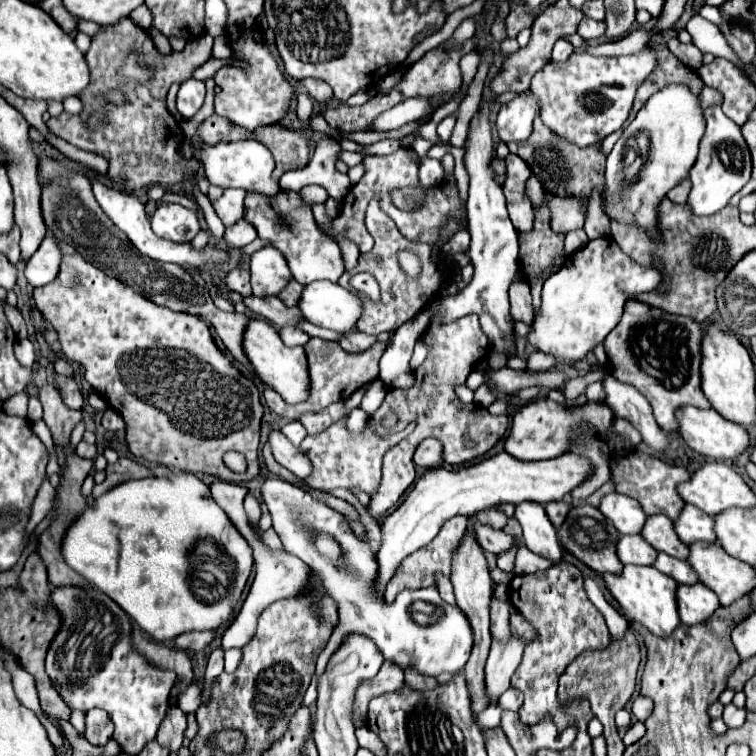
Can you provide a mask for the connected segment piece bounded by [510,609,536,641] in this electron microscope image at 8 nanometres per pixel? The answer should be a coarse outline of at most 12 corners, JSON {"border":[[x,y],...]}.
{"border":[[516,609],[510,613],[510,629],[532,641],[534,629]]}

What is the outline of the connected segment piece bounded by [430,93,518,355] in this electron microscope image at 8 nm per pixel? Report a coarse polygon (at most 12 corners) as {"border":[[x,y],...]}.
{"border":[[492,99],[470,119],[468,257],[474,277],[440,297],[430,325],[480,315],[508,355],[514,229],[496,181]]}

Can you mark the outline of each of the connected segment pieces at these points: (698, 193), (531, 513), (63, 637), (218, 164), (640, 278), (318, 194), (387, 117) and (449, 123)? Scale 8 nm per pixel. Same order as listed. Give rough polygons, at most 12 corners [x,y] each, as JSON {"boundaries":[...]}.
{"boundaries":[[[720,105],[690,169],[688,205],[714,215],[750,179],[740,127]],[[518,503],[524,545],[552,563],[562,545],[542,505]],[[54,587],[46,673],[70,709],[108,711],[138,755],[176,673],[136,651],[94,587]],[[252,139],[194,151],[210,183],[276,195],[270,151]],[[612,237],[546,279],[526,339],[558,365],[582,361],[654,291],[656,269]],[[320,185],[300,189],[306,205],[324,203],[328,191]],[[424,97],[406,99],[372,123],[374,131],[398,129],[430,111]],[[456,116],[444,117],[438,123],[438,137],[448,143]]]}

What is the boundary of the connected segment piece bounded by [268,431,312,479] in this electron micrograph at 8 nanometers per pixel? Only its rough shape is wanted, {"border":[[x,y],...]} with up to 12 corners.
{"border":[[270,431],[274,459],[296,477],[310,475],[310,461],[280,431]]}

